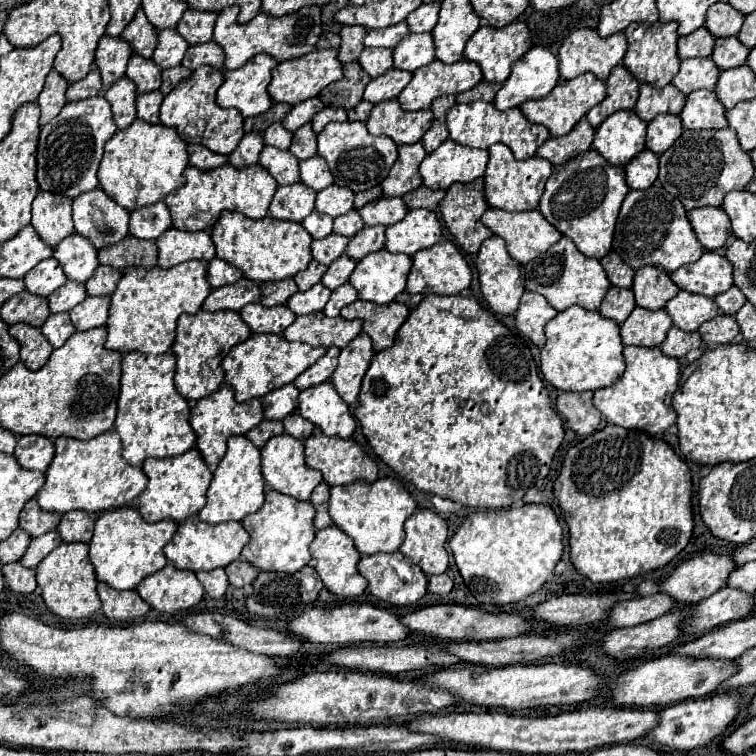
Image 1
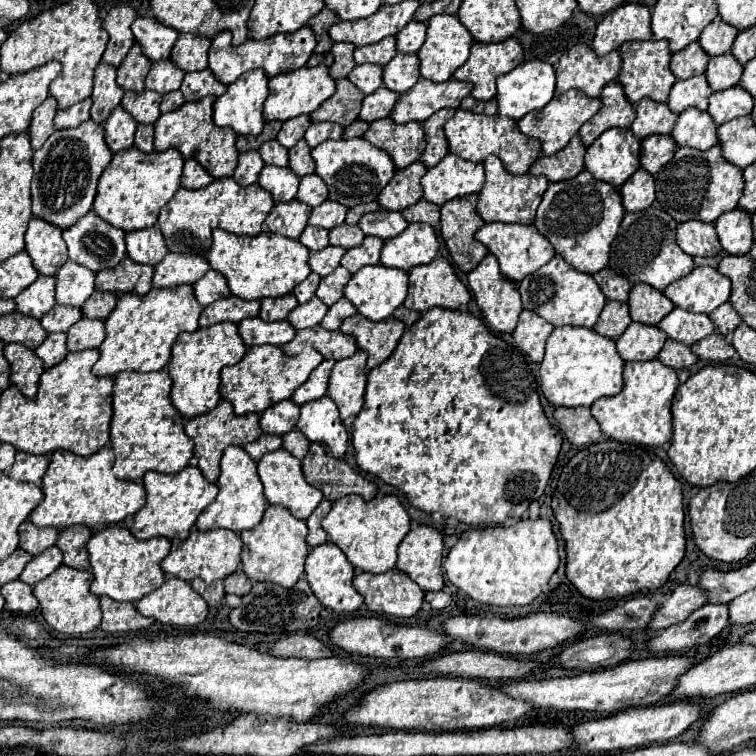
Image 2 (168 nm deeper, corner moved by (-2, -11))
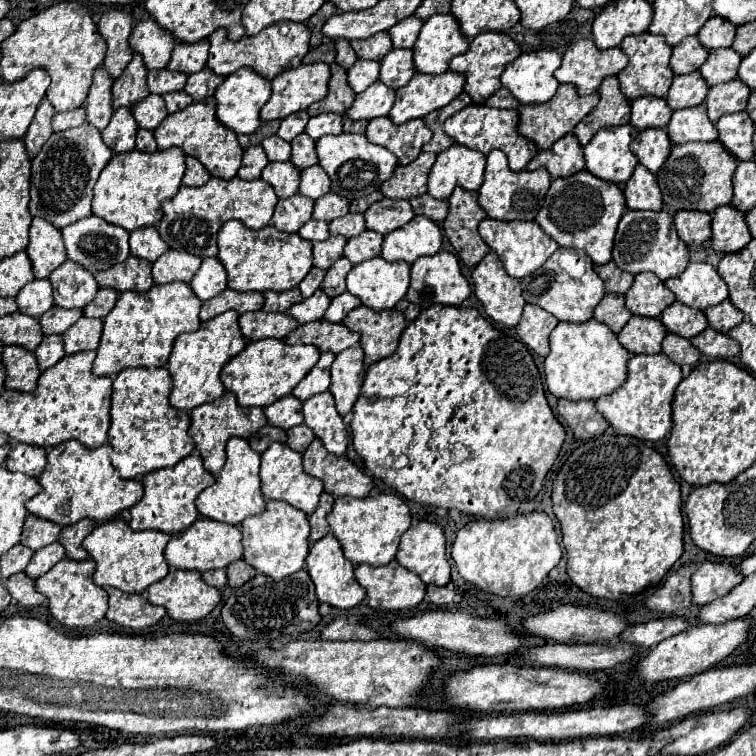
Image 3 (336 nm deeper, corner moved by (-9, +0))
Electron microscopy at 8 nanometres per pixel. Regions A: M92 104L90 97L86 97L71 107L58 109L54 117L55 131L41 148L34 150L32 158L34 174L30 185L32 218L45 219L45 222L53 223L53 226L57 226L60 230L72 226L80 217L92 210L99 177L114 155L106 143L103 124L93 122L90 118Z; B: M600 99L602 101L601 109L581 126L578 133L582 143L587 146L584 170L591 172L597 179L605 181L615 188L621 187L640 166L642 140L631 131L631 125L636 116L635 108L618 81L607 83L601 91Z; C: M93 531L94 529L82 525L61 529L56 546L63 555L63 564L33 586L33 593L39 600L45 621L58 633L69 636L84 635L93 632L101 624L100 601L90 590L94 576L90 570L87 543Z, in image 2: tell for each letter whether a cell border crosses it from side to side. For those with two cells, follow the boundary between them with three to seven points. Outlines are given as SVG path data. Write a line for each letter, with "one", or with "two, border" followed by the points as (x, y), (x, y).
A: two, border (90, 118), (75, 126), (57, 128), (55, 130)
B: two, border (630, 128), (613, 126), (606, 129), (587, 147)
C: two, border (63, 564), (76, 568), (89, 570)

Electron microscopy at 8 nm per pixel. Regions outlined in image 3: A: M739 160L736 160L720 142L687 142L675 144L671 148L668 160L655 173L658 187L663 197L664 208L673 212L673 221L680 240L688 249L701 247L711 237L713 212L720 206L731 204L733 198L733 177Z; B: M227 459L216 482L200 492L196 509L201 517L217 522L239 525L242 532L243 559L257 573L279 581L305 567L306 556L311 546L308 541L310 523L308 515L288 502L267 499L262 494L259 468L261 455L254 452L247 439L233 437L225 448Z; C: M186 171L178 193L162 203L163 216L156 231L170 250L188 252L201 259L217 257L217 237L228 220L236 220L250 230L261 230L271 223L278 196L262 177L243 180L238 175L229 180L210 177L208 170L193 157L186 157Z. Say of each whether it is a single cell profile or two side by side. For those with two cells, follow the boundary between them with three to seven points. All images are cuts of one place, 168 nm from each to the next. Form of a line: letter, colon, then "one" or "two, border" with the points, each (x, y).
A: two, border (673, 212), (679, 209), (696, 209), (708, 211), (712, 214)
B: two, border (267, 499), (265, 507), (261, 511), (254, 515), (247, 515), (239, 524)
C: two, border (211, 177), (202, 185), (181, 185)

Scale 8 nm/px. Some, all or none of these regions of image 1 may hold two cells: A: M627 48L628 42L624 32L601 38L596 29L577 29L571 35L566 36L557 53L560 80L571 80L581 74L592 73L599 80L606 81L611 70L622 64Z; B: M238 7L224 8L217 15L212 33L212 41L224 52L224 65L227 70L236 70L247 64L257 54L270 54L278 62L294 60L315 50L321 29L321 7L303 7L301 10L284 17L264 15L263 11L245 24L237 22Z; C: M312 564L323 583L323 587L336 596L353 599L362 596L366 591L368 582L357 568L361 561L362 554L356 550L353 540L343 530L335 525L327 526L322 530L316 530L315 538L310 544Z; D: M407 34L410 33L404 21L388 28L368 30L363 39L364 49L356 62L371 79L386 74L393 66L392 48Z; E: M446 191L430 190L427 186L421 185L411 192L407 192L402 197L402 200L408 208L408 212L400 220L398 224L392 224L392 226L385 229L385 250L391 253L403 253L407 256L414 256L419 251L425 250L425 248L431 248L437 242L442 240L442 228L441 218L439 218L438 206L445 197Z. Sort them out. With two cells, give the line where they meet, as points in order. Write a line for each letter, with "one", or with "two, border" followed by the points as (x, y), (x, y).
A: one
B: one
C: one
D: two, border (364, 48), (378, 46), (391, 48)
E: two, border (408, 210), (422, 207), (437, 212)

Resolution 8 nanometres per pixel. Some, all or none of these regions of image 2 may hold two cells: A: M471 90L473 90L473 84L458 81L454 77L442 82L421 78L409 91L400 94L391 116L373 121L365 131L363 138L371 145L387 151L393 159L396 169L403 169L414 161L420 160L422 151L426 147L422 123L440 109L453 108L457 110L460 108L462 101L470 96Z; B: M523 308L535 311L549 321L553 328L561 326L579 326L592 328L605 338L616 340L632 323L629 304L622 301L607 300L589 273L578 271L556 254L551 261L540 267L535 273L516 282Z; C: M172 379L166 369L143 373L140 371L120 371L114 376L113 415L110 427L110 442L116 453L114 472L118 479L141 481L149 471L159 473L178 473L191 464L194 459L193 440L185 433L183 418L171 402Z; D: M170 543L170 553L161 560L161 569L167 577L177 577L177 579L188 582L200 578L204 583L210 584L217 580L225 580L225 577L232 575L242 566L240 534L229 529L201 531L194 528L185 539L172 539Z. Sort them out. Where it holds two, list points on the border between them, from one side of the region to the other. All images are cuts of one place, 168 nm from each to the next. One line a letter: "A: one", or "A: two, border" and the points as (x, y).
A: two, border (390, 118), (398, 123), (413, 120), (421, 123)
B: two, border (607, 300), (599, 314), (592, 328)
C: one
D: one

